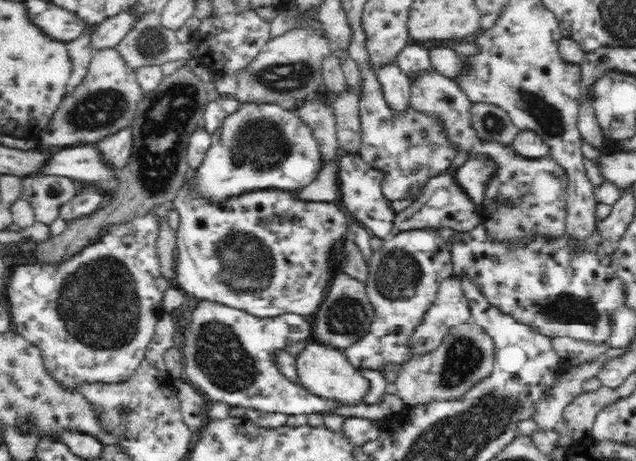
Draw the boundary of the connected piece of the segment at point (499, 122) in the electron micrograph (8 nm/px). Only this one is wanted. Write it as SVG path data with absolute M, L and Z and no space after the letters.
M486 101L473 103L470 110L472 124L479 137L495 140L502 144L512 144L520 129L510 119L506 109Z

